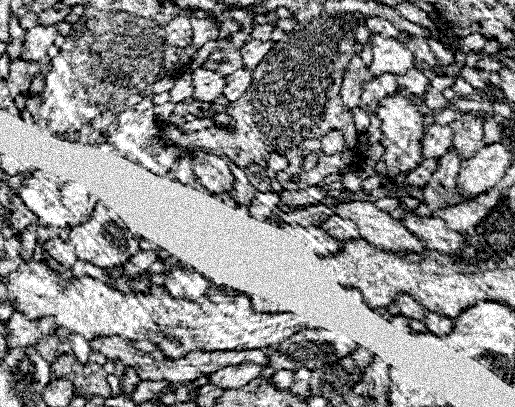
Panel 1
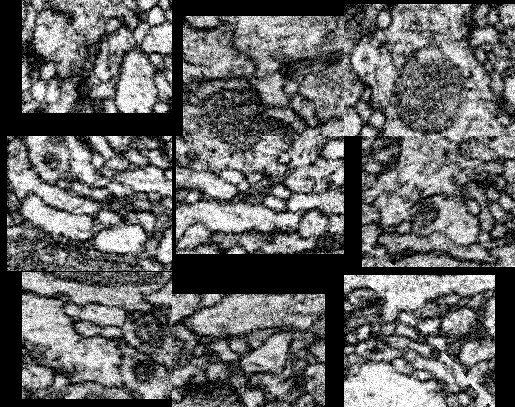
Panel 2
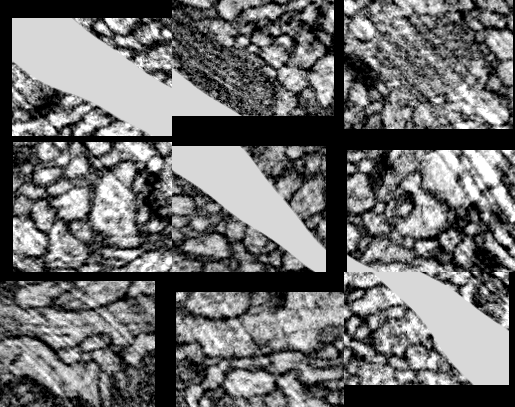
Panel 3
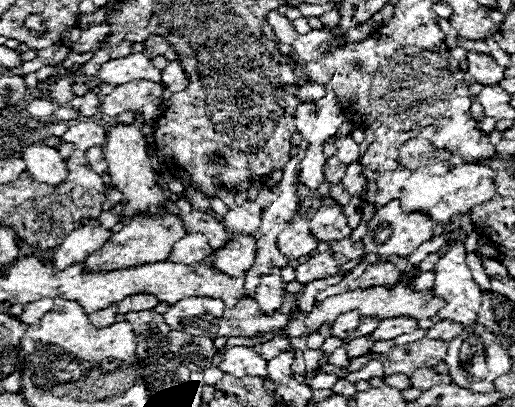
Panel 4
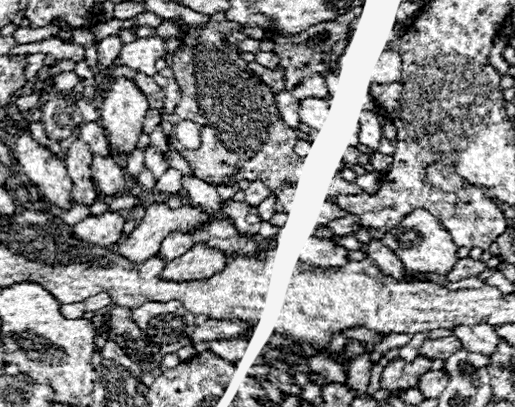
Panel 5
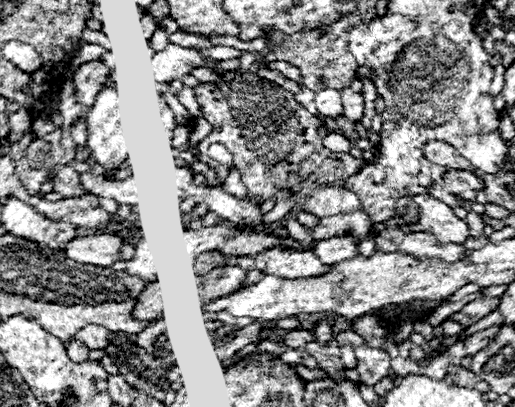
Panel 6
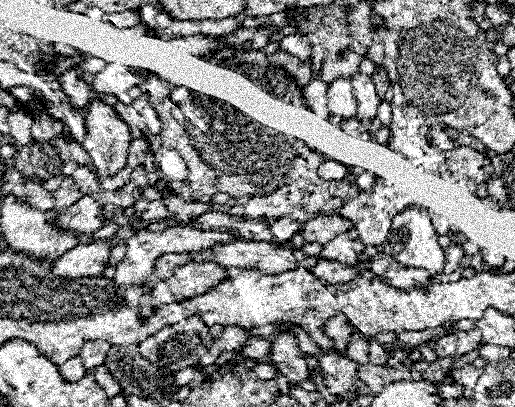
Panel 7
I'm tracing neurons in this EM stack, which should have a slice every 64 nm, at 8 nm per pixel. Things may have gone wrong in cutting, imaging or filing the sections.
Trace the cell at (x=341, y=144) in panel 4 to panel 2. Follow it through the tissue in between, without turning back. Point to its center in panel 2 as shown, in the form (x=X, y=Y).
(x=350, y=125)

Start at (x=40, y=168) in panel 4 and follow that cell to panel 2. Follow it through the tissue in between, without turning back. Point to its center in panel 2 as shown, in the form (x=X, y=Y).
(x=76, y=228)

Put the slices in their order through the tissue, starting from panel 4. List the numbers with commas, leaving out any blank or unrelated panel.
4, 3, 1, 5, 7, 6, 2

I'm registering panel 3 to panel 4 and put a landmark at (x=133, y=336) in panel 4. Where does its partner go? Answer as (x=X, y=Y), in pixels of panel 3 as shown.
(x=99, y=372)

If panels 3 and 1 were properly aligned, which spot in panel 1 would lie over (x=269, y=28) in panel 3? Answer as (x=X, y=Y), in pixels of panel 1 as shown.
(x=258, y=21)

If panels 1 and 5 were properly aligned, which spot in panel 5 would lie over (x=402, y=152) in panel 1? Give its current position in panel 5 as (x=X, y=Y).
(x=121, y=142)

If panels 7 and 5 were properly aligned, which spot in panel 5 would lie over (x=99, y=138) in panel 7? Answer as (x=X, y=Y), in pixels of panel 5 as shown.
(x=117, y=103)

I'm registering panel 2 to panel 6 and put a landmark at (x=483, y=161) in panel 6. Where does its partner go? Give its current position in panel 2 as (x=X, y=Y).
(x=510, y=152)

